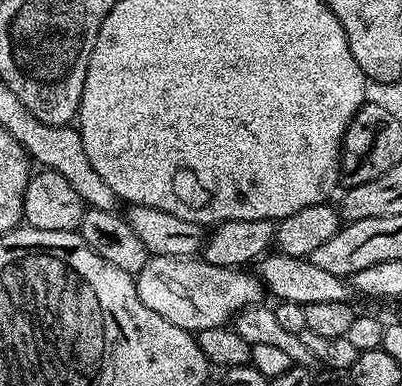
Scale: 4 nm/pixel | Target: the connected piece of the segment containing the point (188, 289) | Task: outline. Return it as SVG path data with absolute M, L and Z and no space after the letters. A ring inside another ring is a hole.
M149 256L146 265L135 276L142 303L166 321L193 333L225 326L246 306L259 304L264 297L263 283L243 268L210 265L201 258Z

